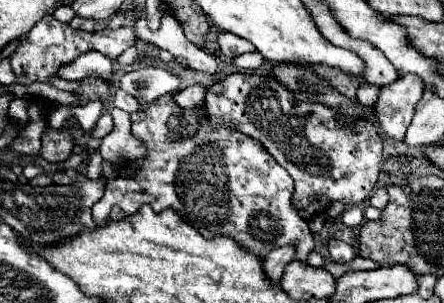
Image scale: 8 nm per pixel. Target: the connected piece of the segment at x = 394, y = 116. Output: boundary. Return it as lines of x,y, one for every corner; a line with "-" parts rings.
408,74
396,82
380,88
380,96
374,104
378,124
386,138
402,142
408,124
414,116
414,106
422,98
424,86
418,76

